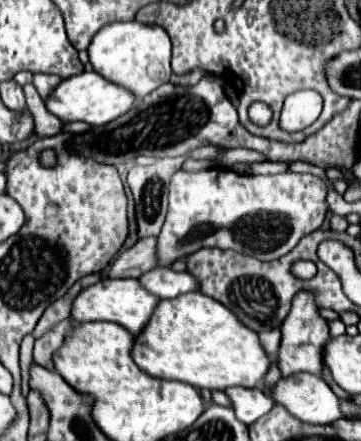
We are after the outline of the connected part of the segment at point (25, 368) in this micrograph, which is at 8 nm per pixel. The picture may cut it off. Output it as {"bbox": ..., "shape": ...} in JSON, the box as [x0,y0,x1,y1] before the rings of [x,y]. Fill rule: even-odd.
{"bbox":[20,334,35,397],"shape":[[[31,334],[26,335],[20,345],[20,368],[21,368],[21,389],[24,397],[27,397],[30,389],[29,389],[29,369],[31,364],[33,363],[33,347],[34,347],[35,339]]]}

